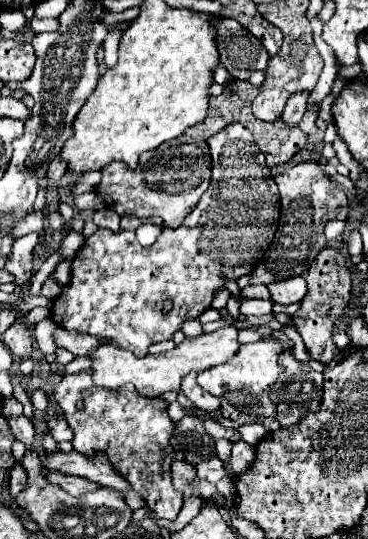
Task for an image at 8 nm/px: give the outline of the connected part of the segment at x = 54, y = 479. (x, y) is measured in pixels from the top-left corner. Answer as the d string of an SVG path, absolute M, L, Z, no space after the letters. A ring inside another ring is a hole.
M44 470L44 474L46 474L46 480L48 480L50 484L60 486L62 490L66 490L66 492L72 494L72 496L82 496L82 494L86 494L86 492L94 492L94 490L100 488L100 484L90 482L90 480L86 480L86 478L80 478L80 476L68 476L68 474L46 472L46 470Z

